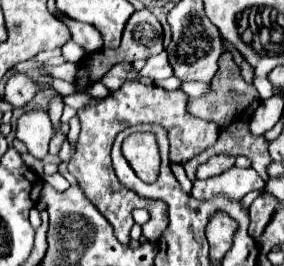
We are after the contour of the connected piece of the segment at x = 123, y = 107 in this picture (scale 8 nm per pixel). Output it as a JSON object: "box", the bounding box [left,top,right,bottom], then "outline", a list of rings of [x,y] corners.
{"box":[68,82,220,246],"outline":[[[128,82],[120,90],[112,92],[108,98],[104,98],[96,104],[90,104],[86,108],[80,108],[76,112],[76,116],[80,120],[80,138],[76,144],[74,158],[68,162],[68,170],[78,180],[78,186],[84,192],[84,196],[112,224],[116,238],[126,246],[130,242],[130,228],[134,226],[134,220],[130,214],[134,208],[146,208],[150,212],[150,228],[144,228],[144,236],[150,242],[156,242],[158,236],[162,234],[162,230],[168,226],[168,212],[166,212],[164,202],[138,196],[136,192],[124,188],[124,184],[116,178],[116,172],[112,168],[112,160],[110,160],[112,142],[118,136],[118,132],[122,132],[134,124],[156,122],[168,130],[170,162],[180,162],[180,164],[188,162],[190,158],[204,152],[208,146],[216,144],[220,128],[214,122],[206,122],[206,120],[190,116],[186,112],[186,100],[188,100],[188,96],[180,90],[168,92],[154,84],[144,86],[140,82]]]}

